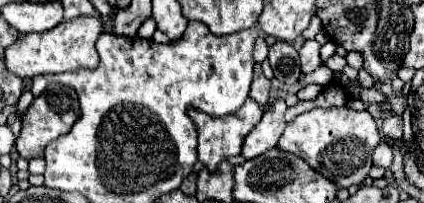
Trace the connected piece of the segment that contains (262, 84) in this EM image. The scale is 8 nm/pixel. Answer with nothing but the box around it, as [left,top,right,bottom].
[249,63,270,105]

